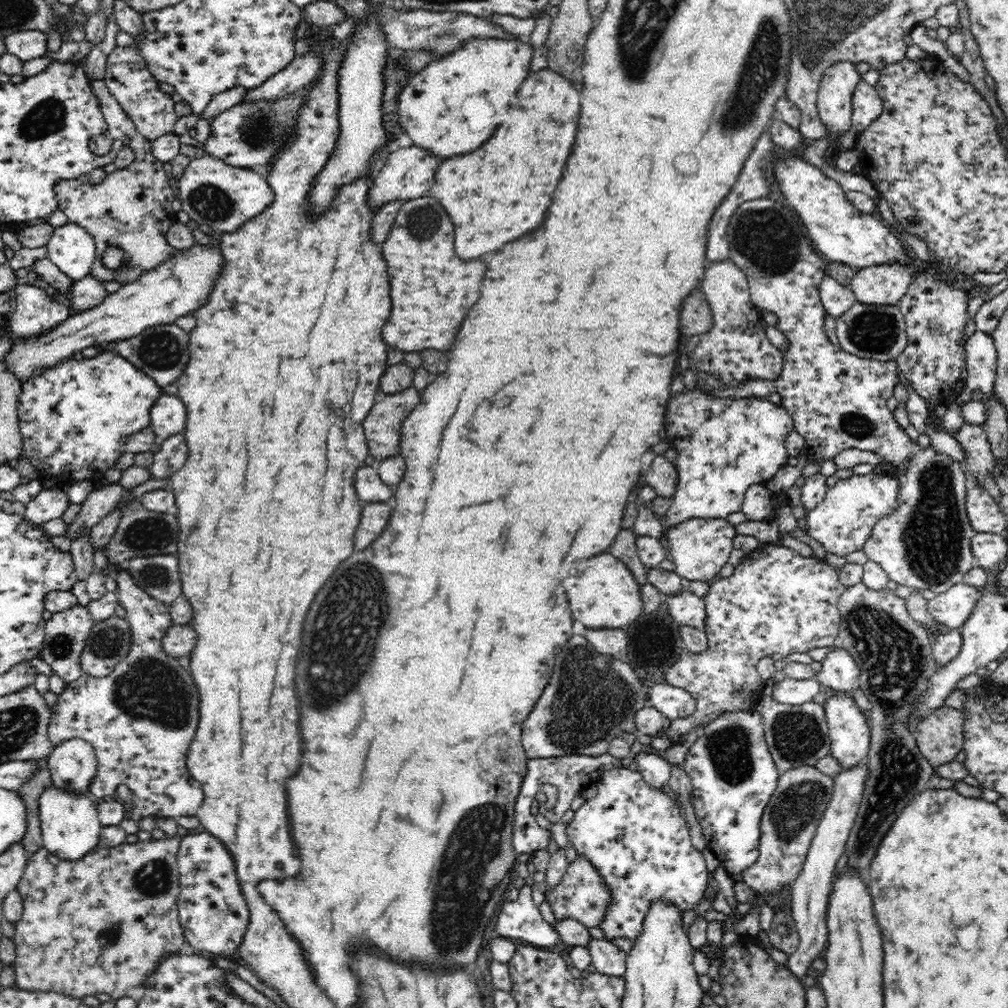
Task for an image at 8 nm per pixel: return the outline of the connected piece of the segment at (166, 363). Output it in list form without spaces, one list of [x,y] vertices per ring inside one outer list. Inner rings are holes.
[[[175,323],[152,327],[143,330],[138,337],[116,341],[114,348],[120,356],[126,358],[133,366],[148,374],[150,378],[154,378],[158,386],[162,388],[172,384],[188,364],[188,332],[184,332],[184,329]],[[156,336],[160,336],[160,338],[156,338]]]

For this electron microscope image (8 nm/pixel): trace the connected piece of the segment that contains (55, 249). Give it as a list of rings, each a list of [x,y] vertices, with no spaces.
[[[67,222],[53,230],[48,242],[48,259],[73,281],[91,275],[95,243],[81,226]]]

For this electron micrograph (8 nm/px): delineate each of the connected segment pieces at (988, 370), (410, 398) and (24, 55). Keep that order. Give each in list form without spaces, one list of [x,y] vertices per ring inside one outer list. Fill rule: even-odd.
[[[976,329],[972,336],[965,340],[965,363],[968,371],[966,391],[980,390],[983,402],[992,396],[997,374],[997,348],[993,337]]]
[[[413,386],[396,393],[380,393],[372,405],[370,412],[363,420],[363,429],[369,455],[374,458],[376,464],[385,458],[400,455],[400,431],[405,418],[414,410],[420,402],[420,391]]]
[[[14,31],[4,38],[5,52],[14,54],[22,62],[42,57],[48,50],[46,39],[48,34],[39,31]]]

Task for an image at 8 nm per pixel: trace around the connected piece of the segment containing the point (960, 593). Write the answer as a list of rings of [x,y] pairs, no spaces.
[[[964,582],[954,584],[946,592],[936,594],[927,602],[927,607],[937,622],[952,629],[960,629],[972,614],[982,591]]]

